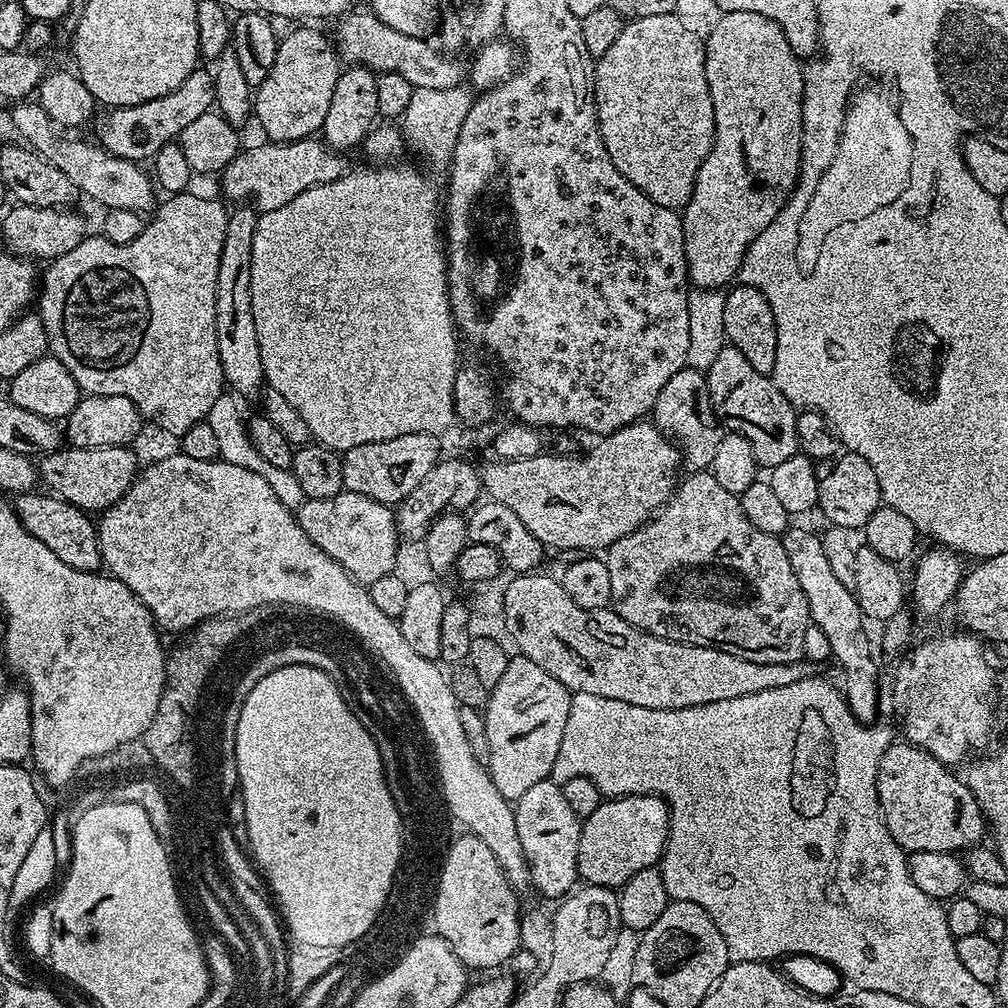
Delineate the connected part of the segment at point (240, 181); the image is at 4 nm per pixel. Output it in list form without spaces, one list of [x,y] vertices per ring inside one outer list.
[[[323,139],[263,143],[257,148],[245,147],[237,152],[218,176],[221,190],[236,200],[232,202],[251,202],[257,213],[278,210],[278,206],[286,206],[286,202],[298,198],[302,190],[334,182],[346,171],[346,165],[340,161],[341,153],[325,144]]]

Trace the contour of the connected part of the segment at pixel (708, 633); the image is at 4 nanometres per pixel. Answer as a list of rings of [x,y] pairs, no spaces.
[[[711,471],[685,477],[651,520],[607,548],[611,607],[626,622],[658,638],[726,650],[763,664],[801,659],[802,638],[810,623],[808,603],[780,537],[754,530],[742,514],[739,495],[720,485]]]

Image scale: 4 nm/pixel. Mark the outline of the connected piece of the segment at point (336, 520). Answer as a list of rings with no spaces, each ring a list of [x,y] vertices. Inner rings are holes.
[[[343,490],[332,498],[305,499],[296,512],[296,521],[302,530],[306,530],[310,542],[337,560],[357,584],[367,586],[397,571],[396,551],[400,548],[402,537],[396,513],[389,505]]]

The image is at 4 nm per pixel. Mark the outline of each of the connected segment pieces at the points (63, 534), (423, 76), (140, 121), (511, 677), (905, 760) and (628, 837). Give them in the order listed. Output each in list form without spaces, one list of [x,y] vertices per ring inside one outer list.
[[[39,491],[21,492],[15,497],[14,507],[20,525],[30,533],[35,543],[54,550],[70,564],[84,566],[87,560],[100,560],[100,534],[98,524],[83,508],[76,508],[51,494],[39,496]]]
[[[353,10],[347,16],[341,16],[340,40],[335,41],[336,51],[343,63],[348,66],[359,66],[367,71],[381,74],[393,72],[406,78],[412,88],[426,90],[446,90],[461,83],[460,68],[451,55],[445,54],[439,47],[428,45],[423,36],[398,34],[386,22],[382,22],[371,10]]]
[[[208,70],[191,72],[186,82],[178,86],[178,90],[162,98],[154,98],[138,106],[111,109],[107,113],[108,121],[104,124],[102,147],[124,160],[151,161],[156,152],[162,150],[162,146],[173,143],[179,137],[180,132],[186,130],[190,122],[194,122],[194,118],[202,118],[202,114],[209,112],[215,99],[212,72]]]
[[[519,654],[509,659],[506,671],[489,691],[488,703],[482,709],[488,743],[486,767],[494,786],[498,786],[498,794],[515,802],[530,786],[551,777],[562,734],[566,734],[572,698],[573,693],[554,674],[546,674],[538,662],[530,662],[530,658]]]
[[[893,742],[882,754],[882,762],[876,779],[876,790],[880,799],[880,816],[884,820],[886,830],[903,848],[905,853],[922,850],[938,850],[939,852],[961,853],[963,850],[977,847],[986,836],[986,821],[974,794],[967,783],[955,776],[953,769],[942,761],[934,759],[926,750],[917,748],[907,742]]]
[[[617,796],[605,799],[594,810],[594,814],[583,817],[578,838],[577,877],[584,884],[593,884],[603,888],[619,889],[638,870],[646,870],[659,865],[664,854],[664,844],[668,841],[668,805],[660,796]]]

